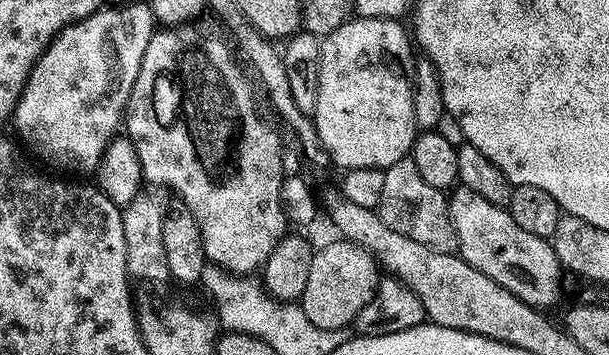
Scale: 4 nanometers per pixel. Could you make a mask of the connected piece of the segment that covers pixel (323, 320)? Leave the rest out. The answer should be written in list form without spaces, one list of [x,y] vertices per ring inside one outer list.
[[[336,239],[314,252],[311,259],[311,272],[307,274],[307,287],[299,304],[303,315],[315,323],[315,327],[324,329],[343,329],[352,326],[357,320],[359,311],[371,303],[377,294],[379,266],[376,259],[363,247],[353,241]]]

